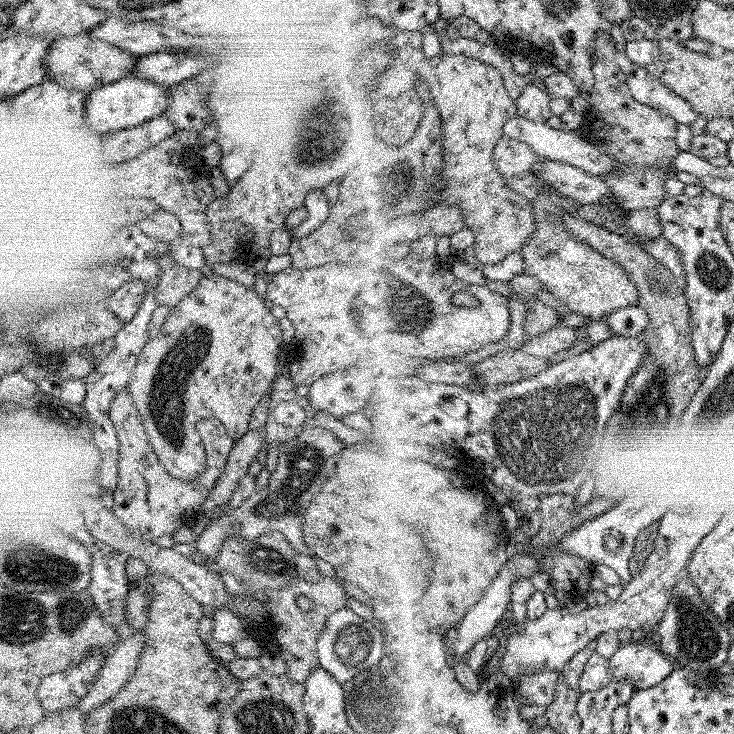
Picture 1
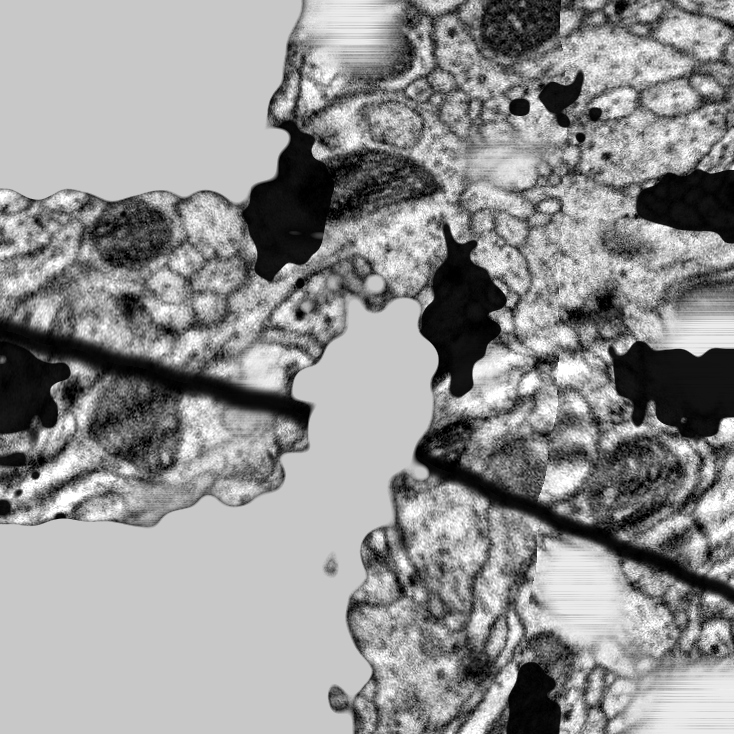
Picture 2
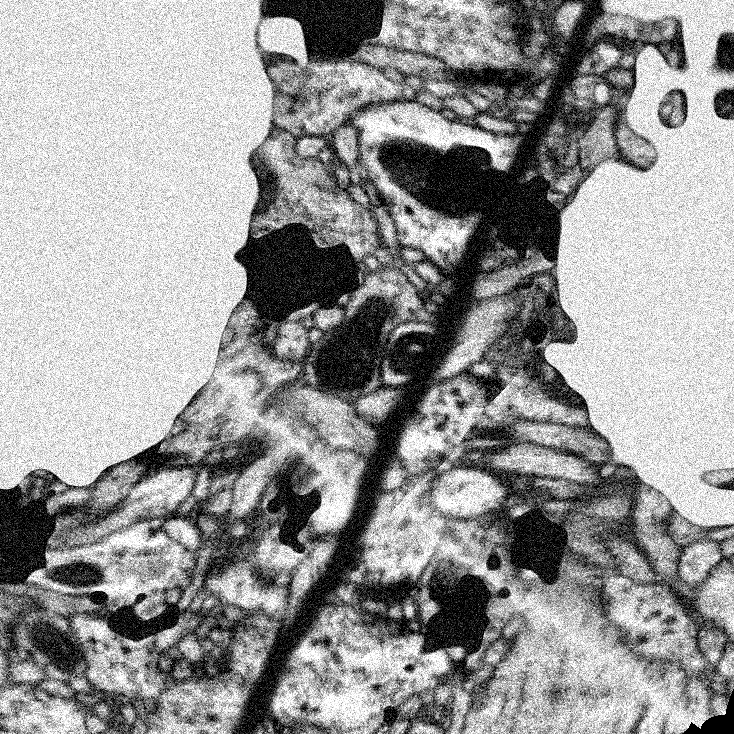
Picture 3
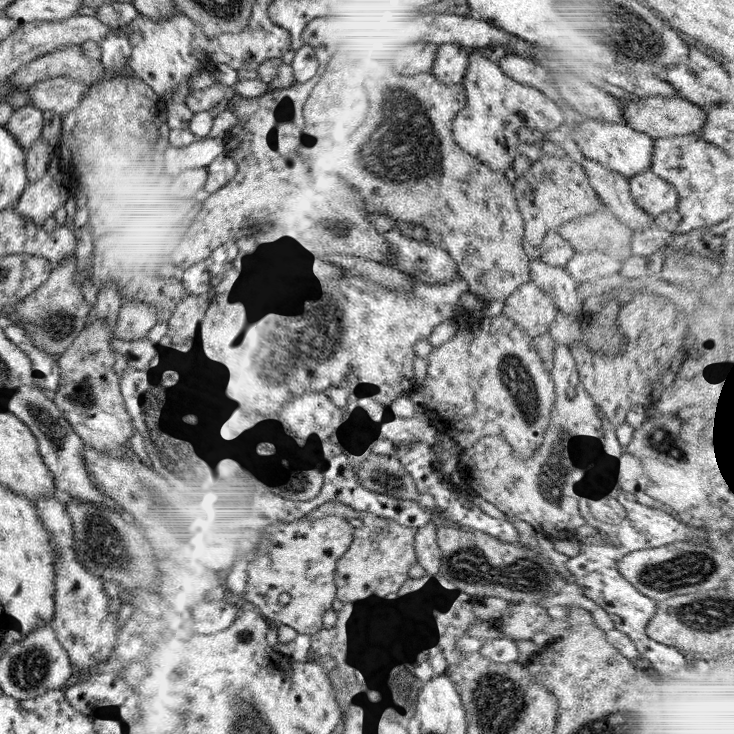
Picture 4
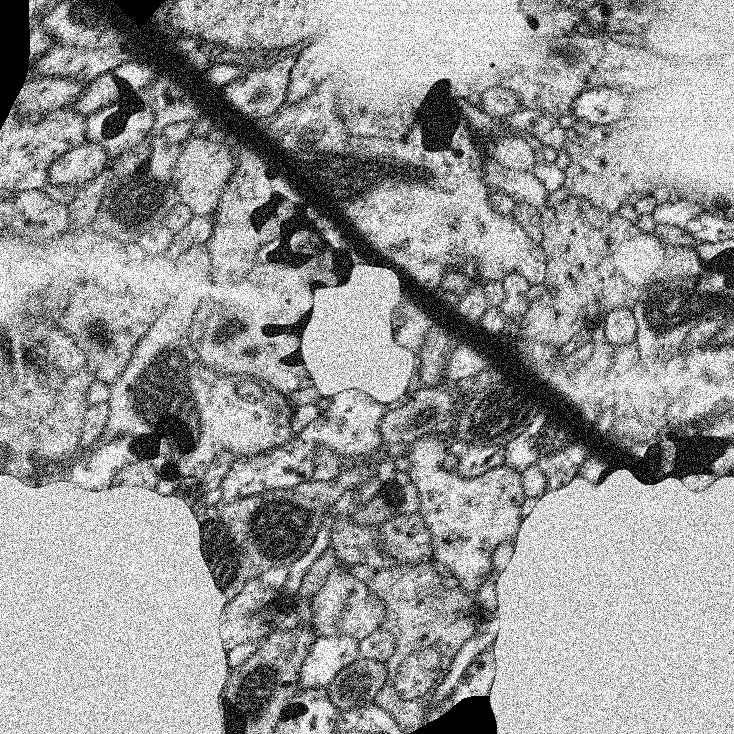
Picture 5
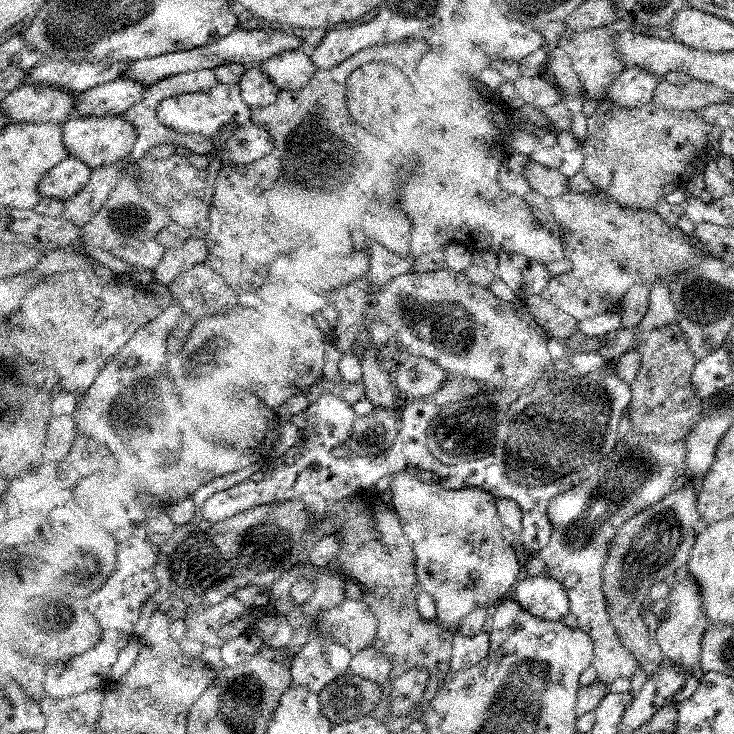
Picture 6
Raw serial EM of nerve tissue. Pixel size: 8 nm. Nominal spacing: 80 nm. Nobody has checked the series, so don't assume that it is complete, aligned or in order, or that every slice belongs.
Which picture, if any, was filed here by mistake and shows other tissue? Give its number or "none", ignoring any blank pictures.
3

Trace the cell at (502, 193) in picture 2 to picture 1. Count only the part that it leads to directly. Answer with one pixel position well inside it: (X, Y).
(585, 189)

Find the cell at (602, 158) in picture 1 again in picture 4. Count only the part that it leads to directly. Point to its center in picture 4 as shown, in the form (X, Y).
(202, 153)

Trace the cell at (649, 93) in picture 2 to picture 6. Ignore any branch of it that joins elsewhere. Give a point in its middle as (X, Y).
(696, 95)

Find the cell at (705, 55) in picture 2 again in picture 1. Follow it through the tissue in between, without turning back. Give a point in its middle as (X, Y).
(730, 28)

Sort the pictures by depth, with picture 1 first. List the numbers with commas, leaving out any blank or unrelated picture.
1, 4, 6, 5, 2

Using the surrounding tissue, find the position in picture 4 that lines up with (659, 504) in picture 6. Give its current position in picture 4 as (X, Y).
(99, 500)

